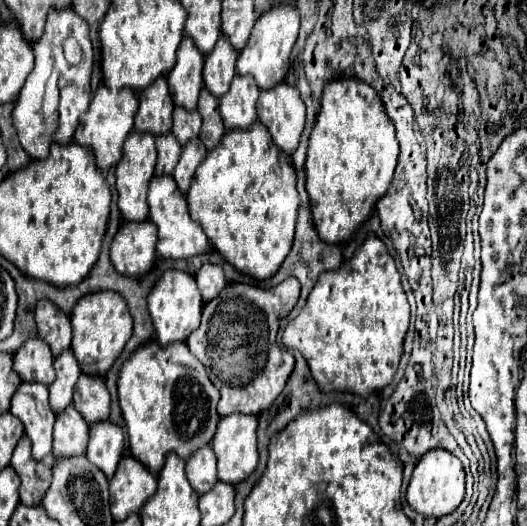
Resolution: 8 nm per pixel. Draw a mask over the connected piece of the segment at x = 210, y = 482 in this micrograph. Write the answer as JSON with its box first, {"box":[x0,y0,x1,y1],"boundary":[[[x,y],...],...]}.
{"box":[185,444,217,494],"boundary":[[[209,444],[199,448],[187,460],[185,474],[187,474],[189,482],[191,482],[191,486],[199,494],[205,494],[215,486],[215,482],[217,482],[217,458],[215,458],[215,452],[213,452],[213,448]]]}

